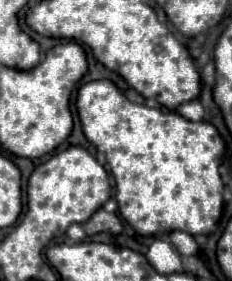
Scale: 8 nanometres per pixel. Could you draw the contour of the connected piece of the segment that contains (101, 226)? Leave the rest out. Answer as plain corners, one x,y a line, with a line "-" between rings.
98,209
84,225
82,229
86,231
86,235
96,235
96,233
112,233
118,235
122,231
122,221
116,213
106,213
104,209

